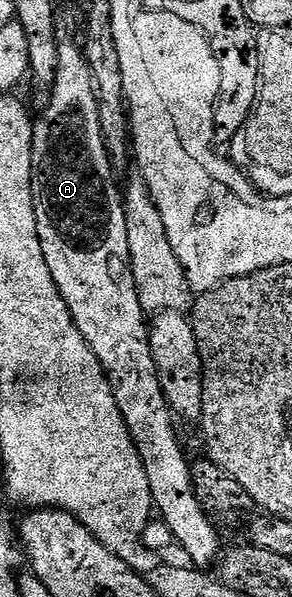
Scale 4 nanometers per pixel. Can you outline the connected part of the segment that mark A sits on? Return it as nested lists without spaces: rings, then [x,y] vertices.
[[[60,43],[56,78],[49,87],[49,93],[51,97],[48,98],[43,113],[34,121],[31,163],[33,206],[37,214],[37,234],[41,238],[41,254],[45,254],[45,266],[49,266],[53,282],[57,282],[57,290],[64,292],[65,306],[69,306],[77,330],[81,330],[85,342],[107,373],[119,412],[125,418],[139,457],[143,459],[154,511],[168,524],[174,543],[183,547],[184,554],[192,560],[190,563],[199,570],[210,569],[211,560],[213,564],[221,556],[219,532],[215,529],[215,520],[203,508],[194,492],[191,464],[183,457],[183,448],[179,445],[179,436],[174,428],[177,420],[167,404],[157,366],[154,364],[150,350],[149,320],[138,301],[137,286],[131,269],[126,214],[123,209],[124,193],[121,184],[115,181],[117,169],[111,164],[109,150],[106,149],[95,81],[92,80],[84,49],[78,43]]]

